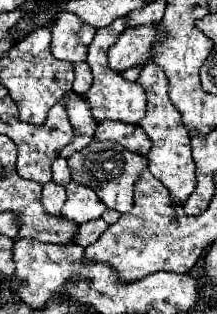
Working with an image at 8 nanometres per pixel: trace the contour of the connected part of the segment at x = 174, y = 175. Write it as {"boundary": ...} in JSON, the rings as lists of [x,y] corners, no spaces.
{"boundary":[[[149,62],[143,66],[143,70],[137,78],[137,84],[141,84],[147,92],[147,114],[139,126],[145,130],[145,134],[153,142],[153,148],[149,152],[149,170],[157,180],[161,180],[165,184],[165,188],[171,192],[171,198],[175,200],[175,204],[181,204],[191,196],[191,192],[197,186],[195,162],[191,158],[189,132],[179,118],[179,110],[175,110],[175,106],[171,104],[171,100],[167,96],[167,88],[169,88],[167,76],[155,62]]]}

